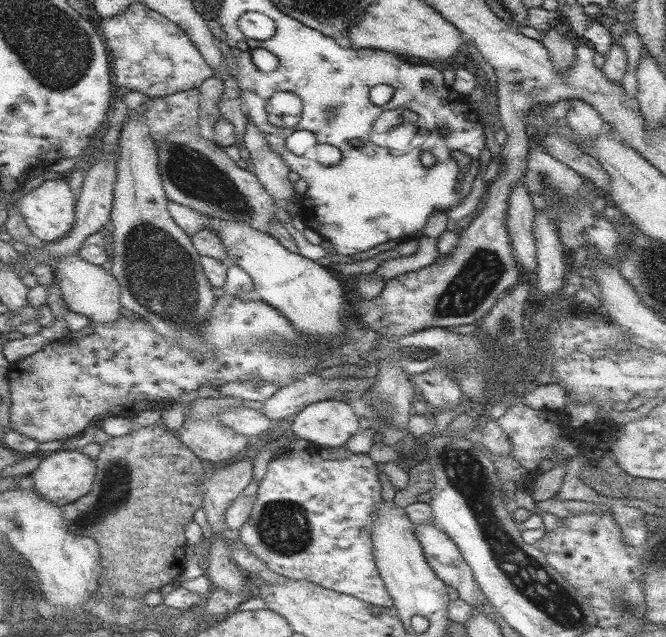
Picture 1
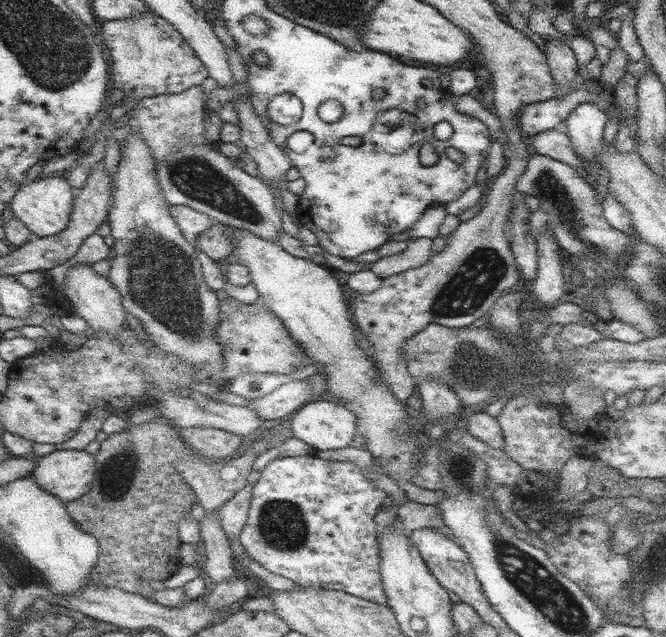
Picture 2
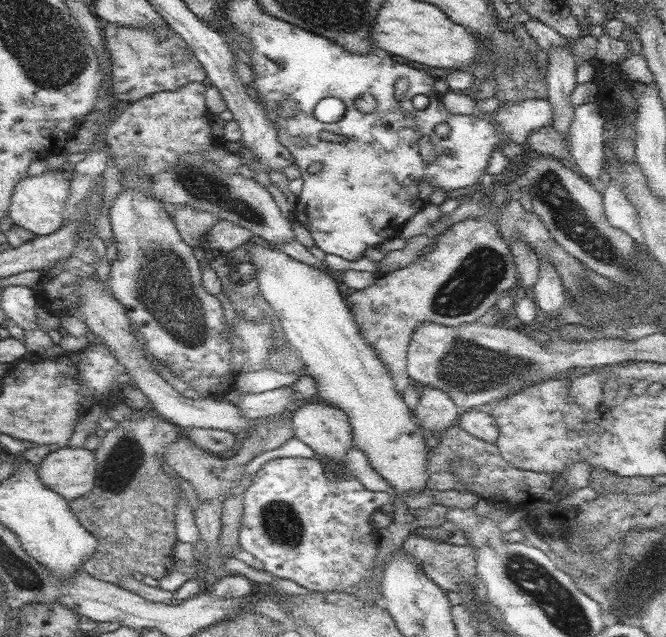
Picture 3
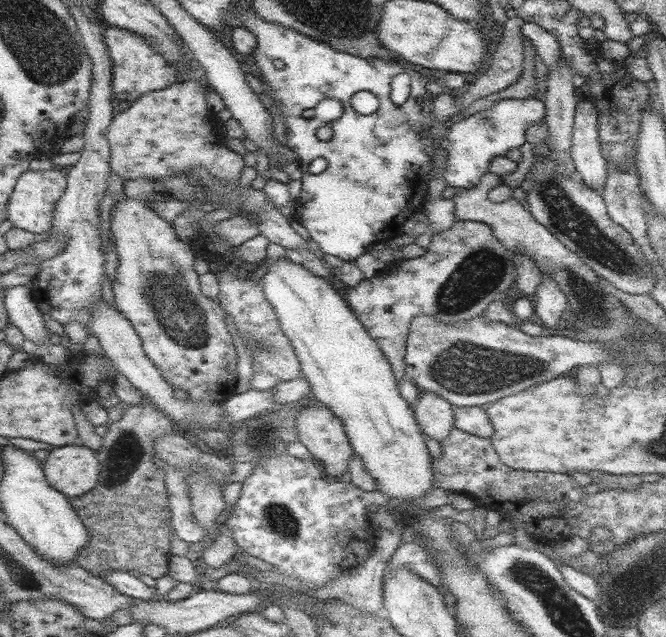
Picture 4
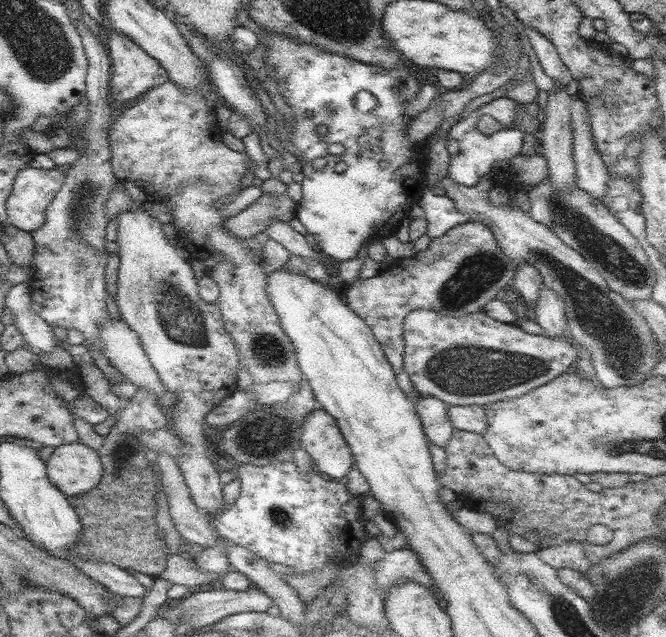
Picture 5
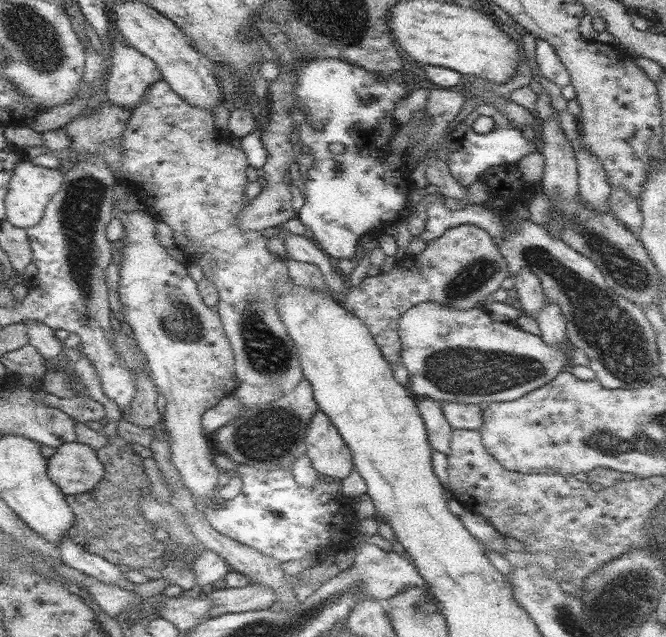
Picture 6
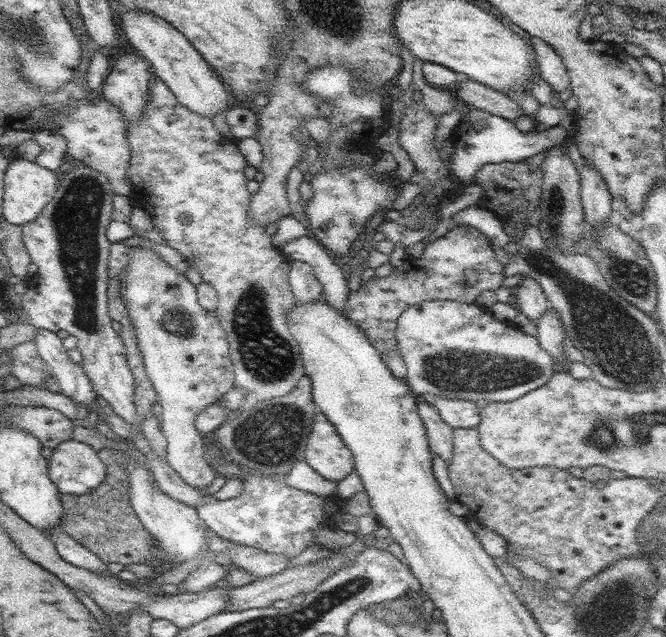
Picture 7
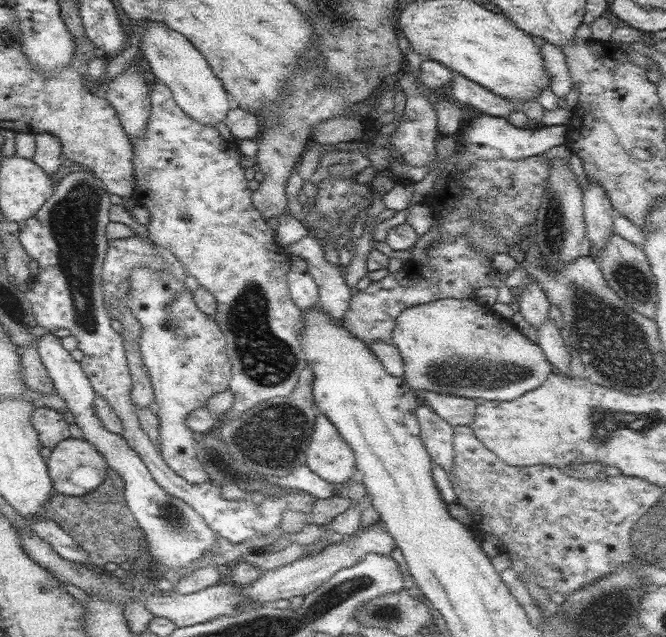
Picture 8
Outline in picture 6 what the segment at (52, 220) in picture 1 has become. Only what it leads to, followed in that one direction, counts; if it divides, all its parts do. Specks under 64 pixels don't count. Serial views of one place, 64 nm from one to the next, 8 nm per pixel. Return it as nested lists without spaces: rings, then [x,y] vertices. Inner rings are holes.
[[[23,160],[16,165],[8,185],[5,198],[6,219],[18,228],[30,228],[36,226],[42,217],[46,205],[58,192],[63,183],[64,169],[52,169],[38,166],[30,160]]]

